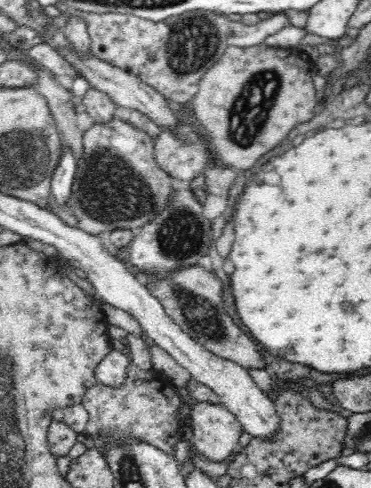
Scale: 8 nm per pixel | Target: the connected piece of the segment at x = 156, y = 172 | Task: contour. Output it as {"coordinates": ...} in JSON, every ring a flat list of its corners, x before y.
{"coordinates":[[114,116,102,123,94,122,93,126,89,126,89,130,85,130,82,134,83,154,77,159,76,175,69,196,70,208,79,228,94,235,104,231,111,232,116,228,137,230,164,207,176,183,157,164,153,145,154,139,151,135,133,126,129,121,123,122]]}

